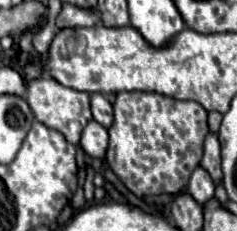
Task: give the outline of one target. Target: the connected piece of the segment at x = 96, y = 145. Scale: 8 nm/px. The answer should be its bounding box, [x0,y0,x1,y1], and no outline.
[81,121,109,159]

